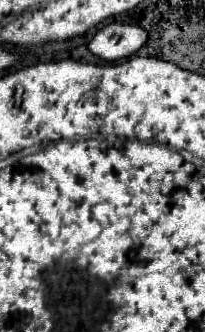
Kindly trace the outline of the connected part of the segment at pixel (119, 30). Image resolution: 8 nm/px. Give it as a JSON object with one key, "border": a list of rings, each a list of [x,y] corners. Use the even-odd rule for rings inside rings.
{"border":[[[110,23],[94,35],[88,49],[104,61],[118,61],[136,53],[146,43],[146,37],[148,33],[136,25]]]}

